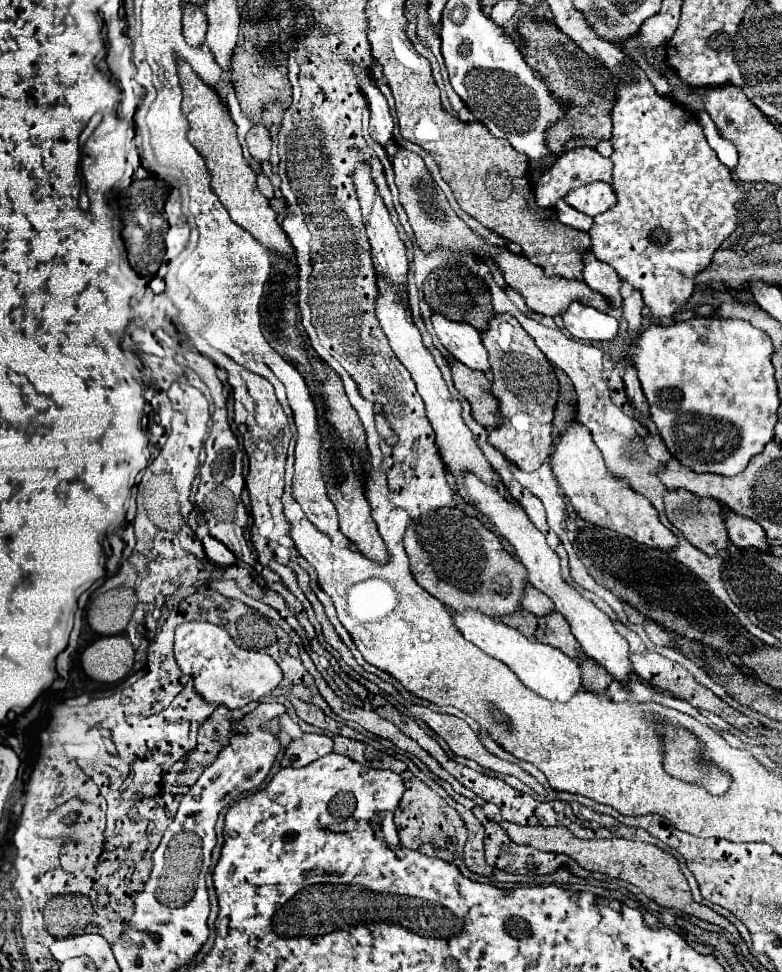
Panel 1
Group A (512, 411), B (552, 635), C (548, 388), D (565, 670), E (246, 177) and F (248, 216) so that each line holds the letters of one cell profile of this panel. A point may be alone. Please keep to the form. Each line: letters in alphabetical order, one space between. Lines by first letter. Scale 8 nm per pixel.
A C
B
D
E F

